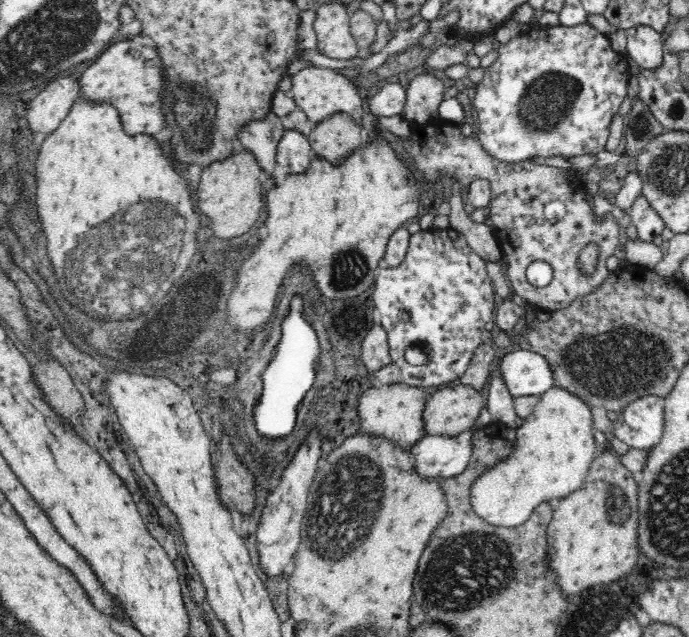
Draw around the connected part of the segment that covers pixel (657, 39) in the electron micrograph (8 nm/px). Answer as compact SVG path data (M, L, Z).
M638 25L626 30L627 53L642 72L657 69L662 64L665 34L655 28Z

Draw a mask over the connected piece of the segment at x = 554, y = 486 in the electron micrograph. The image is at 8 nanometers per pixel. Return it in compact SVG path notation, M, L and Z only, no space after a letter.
M553 385L553 387L549 388L544 394L541 394L533 414L529 418L524 419L521 426L515 428L516 438L514 438L514 450L512 450L512 454L507 458L504 458L504 460L500 460L500 462L498 462L494 468L490 468L488 472L480 474L478 480L472 484L472 488L470 488L470 503L472 503L474 511L476 511L476 515L491 525L496 525L498 528L514 528L515 526L525 523L530 518L532 511L534 511L540 503L549 502L553 498L563 499L565 496L570 495L571 492L578 490L584 484L591 462L595 459L594 450L596 450L597 443L594 439L592 419L593 415L591 408L588 407L579 396L572 394L564 388Z

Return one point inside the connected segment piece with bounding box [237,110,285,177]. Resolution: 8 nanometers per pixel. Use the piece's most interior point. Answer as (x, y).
(261, 136)

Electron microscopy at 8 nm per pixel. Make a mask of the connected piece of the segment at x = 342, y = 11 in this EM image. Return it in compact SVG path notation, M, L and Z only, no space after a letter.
M340 1L314 8L317 49L332 59L351 59L359 47L350 32L350 15Z

